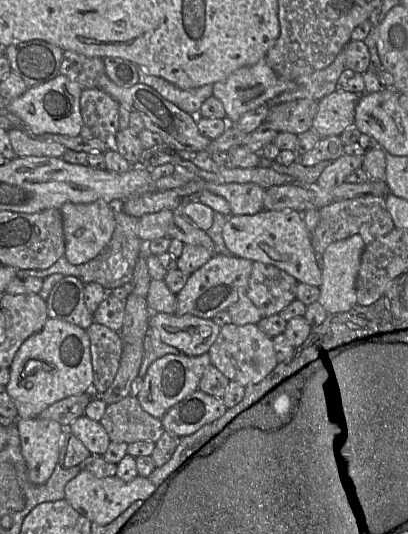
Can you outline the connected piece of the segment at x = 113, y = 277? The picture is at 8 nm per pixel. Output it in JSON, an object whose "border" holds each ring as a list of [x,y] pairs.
{"border":[[[115,207],[115,229],[106,248],[94,259],[80,265],[72,265],[65,256],[59,258],[51,267],[44,270],[20,269],[16,271],[19,278],[46,277],[59,273],[63,276],[73,276],[81,280],[84,284],[95,282],[100,284],[107,292],[121,287],[131,282],[134,268],[139,256],[144,251],[144,244],[138,236],[138,221],[140,218],[130,216],[122,211],[121,208]]]}

